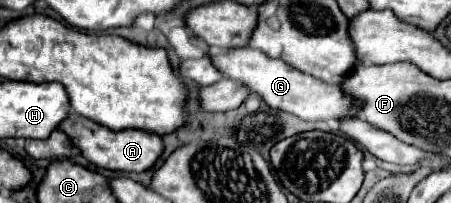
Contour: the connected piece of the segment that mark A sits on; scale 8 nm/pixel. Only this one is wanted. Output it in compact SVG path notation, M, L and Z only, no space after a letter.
M70 114L60 126L58 126L72 142L74 146L80 150L80 154L100 166L100 168L108 168L108 170L120 170L120 172L144 172L148 168L154 166L154 162L158 160L158 156L162 154L164 146L162 146L162 138L154 132L146 132L146 130L110 130L106 126L100 126L80 114Z

